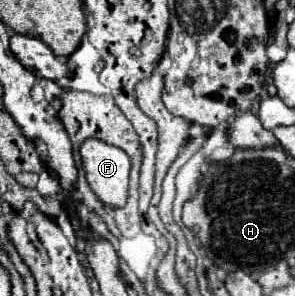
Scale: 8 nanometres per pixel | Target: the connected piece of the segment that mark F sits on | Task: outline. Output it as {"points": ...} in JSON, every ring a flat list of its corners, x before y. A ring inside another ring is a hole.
{"points":[[86,139,80,147,86,181,96,197,108,207,122,207,128,199,128,155,100,139]]}

